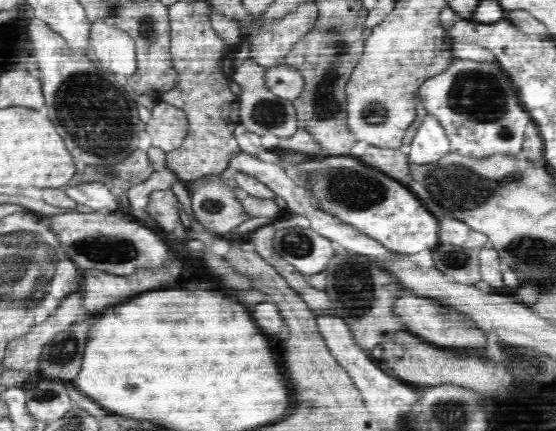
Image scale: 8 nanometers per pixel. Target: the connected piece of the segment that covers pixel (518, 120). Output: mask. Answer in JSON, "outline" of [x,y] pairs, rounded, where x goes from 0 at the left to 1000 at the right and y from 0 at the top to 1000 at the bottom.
{"outline":[[[813,132],[813,146],[799,169],[763,186],[754,223],[770,265],[781,265],[804,309],[808,353],[833,362],[872,367],[888,355],[937,360],[944,327],[942,304],[955,281],[950,255],[933,237],[930,213],[896,144],[860,144]]]}

